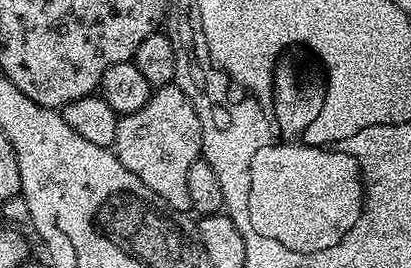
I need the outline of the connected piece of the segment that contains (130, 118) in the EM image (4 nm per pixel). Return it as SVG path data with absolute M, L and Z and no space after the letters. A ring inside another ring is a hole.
M176 83L154 88L149 94L149 102L139 107L139 111L124 114L118 120L112 148L123 167L127 167L131 175L139 175L163 203L180 213L190 212L191 191L187 188L187 175L191 163L201 157L201 124L191 99L187 99Z

